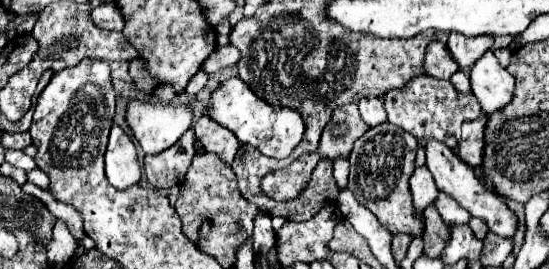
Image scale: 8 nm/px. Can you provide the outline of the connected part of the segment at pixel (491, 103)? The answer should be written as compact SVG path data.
M488 50L470 72L472 92L478 98L482 112L490 114L506 106L514 94L514 78L500 66L492 50Z

